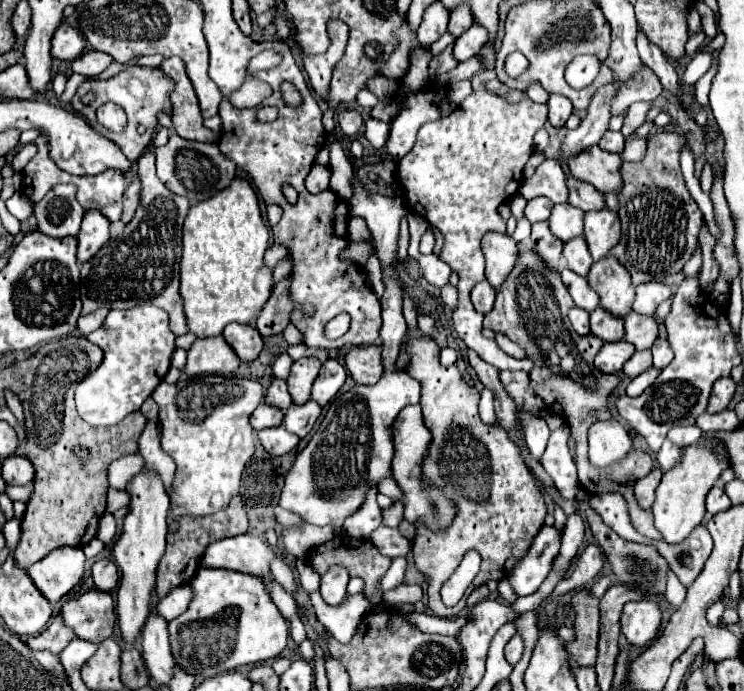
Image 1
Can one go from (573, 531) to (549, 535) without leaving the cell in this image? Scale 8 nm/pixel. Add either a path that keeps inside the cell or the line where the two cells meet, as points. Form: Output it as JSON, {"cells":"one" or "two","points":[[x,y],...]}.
{"cells":"two","points":[[553,571],[553,563],[555,562],[555,559],[559,556],[561,548],[561,529]]}

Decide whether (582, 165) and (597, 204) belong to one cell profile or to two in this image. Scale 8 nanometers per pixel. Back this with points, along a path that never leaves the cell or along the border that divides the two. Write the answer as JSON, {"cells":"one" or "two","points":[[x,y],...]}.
{"cells":"two","points":[[568,175],[591,184],[596,190],[603,193]]}

